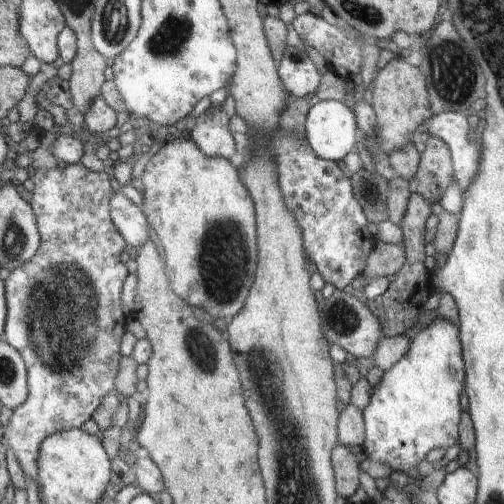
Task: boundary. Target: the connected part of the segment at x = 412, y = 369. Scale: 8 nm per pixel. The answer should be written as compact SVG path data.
M439 316L436 320L433 320L431 324L422 330L416 330L414 328L414 320L411 324L411 330L409 332L410 344L408 344L408 350L406 354L400 357L400 360L392 366L390 370L384 372L382 376L382 382L375 386L371 390L370 400L366 404L366 408L363 411L363 420L365 424L365 434L363 450L366 457L370 460L376 460L376 462L382 462L386 466L390 466L392 470L401 471L404 475L408 470L418 467L418 464L426 458L426 454L434 448L442 448L443 450L448 450L450 446L459 443L459 428L460 424L460 404L458 404L458 398L460 398L460 390L462 390L462 384L464 384L464 364L462 364L462 350L460 350L460 342L458 342L458 330L456 330L456 324L448 321L446 318Z

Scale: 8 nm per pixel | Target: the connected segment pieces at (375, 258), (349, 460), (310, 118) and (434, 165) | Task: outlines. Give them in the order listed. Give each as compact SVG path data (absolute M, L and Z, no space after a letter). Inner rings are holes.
M382 241L374 243L367 260L367 266L362 272L362 278L366 280L366 285L372 279L385 277L391 279L405 261L404 243L388 244Z
M337 443L332 449L332 466L335 474L335 488L338 496L352 496L360 482L361 470L356 455L348 447Z
M320 100L308 110L305 138L320 158L336 163L356 151L357 127L354 112L343 102Z
M430 135L425 145L418 170L411 180L411 189L433 205L452 183L454 166L450 150L441 138Z

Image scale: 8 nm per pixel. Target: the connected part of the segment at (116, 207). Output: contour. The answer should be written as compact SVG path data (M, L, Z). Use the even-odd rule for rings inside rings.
M120 190L112 198L112 217L118 230L125 235L130 248L137 249L140 244L148 242L153 237L141 207L128 200Z

